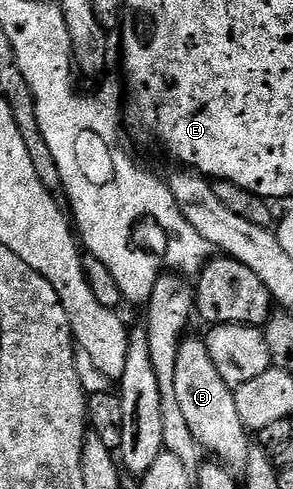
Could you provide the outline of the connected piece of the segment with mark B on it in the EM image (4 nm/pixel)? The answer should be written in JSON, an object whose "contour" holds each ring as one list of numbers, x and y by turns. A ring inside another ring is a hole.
{"contour":[[183,340,176,355,176,399,180,403,180,411,188,423,188,431,192,431,196,443,209,456,210,453,214,456,211,458,217,459,231,470,241,470,248,459,252,441,251,438,246,438,246,424,236,411,234,389,224,383,224,379,220,379,220,373,212,363,212,355,208,355,205,340,190,340]]}

